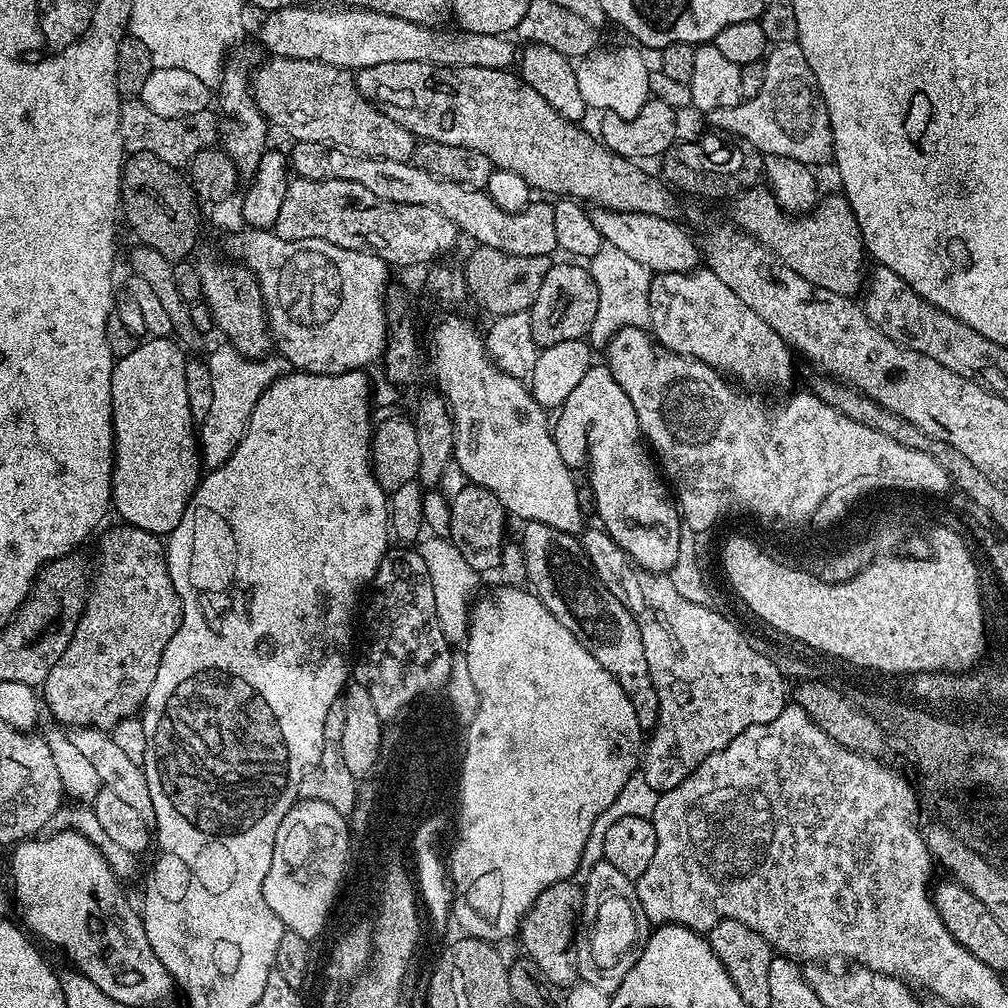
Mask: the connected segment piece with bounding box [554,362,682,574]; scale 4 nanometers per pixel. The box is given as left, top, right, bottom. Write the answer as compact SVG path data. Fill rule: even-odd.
M599 362L593 363L583 375L582 382L578 383L558 409L558 415L560 417L557 420L555 417L554 420L558 454L562 454L562 462L566 462L569 468L581 468L580 472L587 477L590 486L593 487L594 512L600 515L599 523L609 538L639 568L657 574L671 573L682 545L682 513L653 453L646 447L645 437L640 435L638 414L634 414L634 406L630 406L626 390L622 390L622 386L607 366Z

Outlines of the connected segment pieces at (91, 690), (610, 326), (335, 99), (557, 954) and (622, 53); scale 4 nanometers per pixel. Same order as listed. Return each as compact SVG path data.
M121 523L119 527L110 529L100 540L84 613L74 630L74 638L70 638L70 646L66 646L66 654L58 658L42 685L47 711L49 708L54 719L72 728L91 726L111 730L118 722L135 717L150 694L150 686L154 686L162 654L182 622L182 606L170 578L161 537L138 530L133 524Z
M601 243L598 254L590 258L590 271L598 286L598 314L594 314L590 333L593 345L607 345L613 334L623 328L644 328L648 324L653 273L642 262L634 262L618 246Z
M268 58L257 72L250 76L250 91L253 102L273 129L281 128L293 141L322 142L334 148L344 148L357 156L382 158L390 162L409 162L416 155L417 137L398 126L394 118L382 114L364 97L356 85L356 77L349 69L323 64L317 60L295 60L294 58Z
M569 878L554 882L554 886L546 886L546 890L542 890L538 894L538 898L530 906L530 910L525 914L523 920L520 922L518 943L519 947L522 949L523 955L527 957L527 959L533 960L538 966L538 970L542 970L542 974L546 974L546 978L550 978L550 982L554 982L556 987L561 990L571 988L572 985L577 983L578 980L574 941L576 939L576 930L578 927L580 914L583 910L583 887L581 887L575 879Z
M629 44L610 50L599 49L581 57L575 65L578 90L589 109L598 112L614 112L624 119L637 116L651 97L649 74L641 59L639 47Z

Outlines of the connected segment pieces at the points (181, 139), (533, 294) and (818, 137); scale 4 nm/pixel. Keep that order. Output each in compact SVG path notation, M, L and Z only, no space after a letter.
M128 98L120 105L120 133L125 153L145 152L162 158L171 168L183 169L191 164L194 154L213 147L217 143L216 135L220 128L216 125L215 111L209 110L198 114L186 114L182 118L162 118L154 114L138 98Z
M485 244L473 249L464 264L464 280L468 283L469 294L489 312L489 317L528 312L534 298L538 298L538 290L552 268L553 261L547 256L506 254Z
M799 43L775 45L763 65L766 82L762 82L762 90L754 98L743 99L733 108L707 113L706 120L721 128L716 129L721 133L741 136L744 144L752 144L765 157L781 155L809 166L831 161L832 131L826 102Z

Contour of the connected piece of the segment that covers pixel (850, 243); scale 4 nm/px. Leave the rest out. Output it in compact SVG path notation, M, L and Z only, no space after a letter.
M764 186L745 188L731 204L731 223L739 231L748 233L765 248L770 249L783 264L794 270L794 274L802 274L806 282L822 286L822 290L834 290L834 294L850 297L855 297L865 287L864 240L860 236L854 210L844 195L825 195L807 214L789 214L784 211Z

